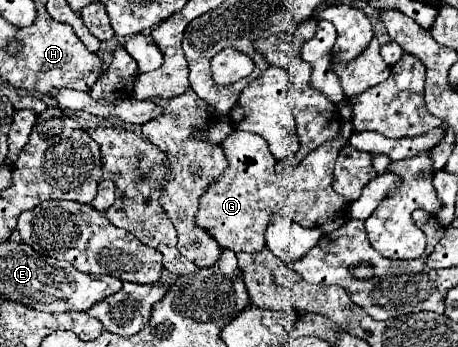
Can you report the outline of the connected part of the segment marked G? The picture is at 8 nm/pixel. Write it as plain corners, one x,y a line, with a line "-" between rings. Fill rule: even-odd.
343,120
337,140
331,140
325,146
313,150
295,168
287,168
285,172
275,174
273,170
275,158
271,158
267,142
257,134
245,130
233,130
221,144
229,160
229,168
201,196
197,224
201,228
207,228
221,248
233,252
259,252
265,246
263,234
267,220
275,212
283,216
289,214
295,222
307,228
321,226
323,220
335,220
343,216
351,202
343,200
331,188
331,176
335,158
351,134
353,134
351,122

